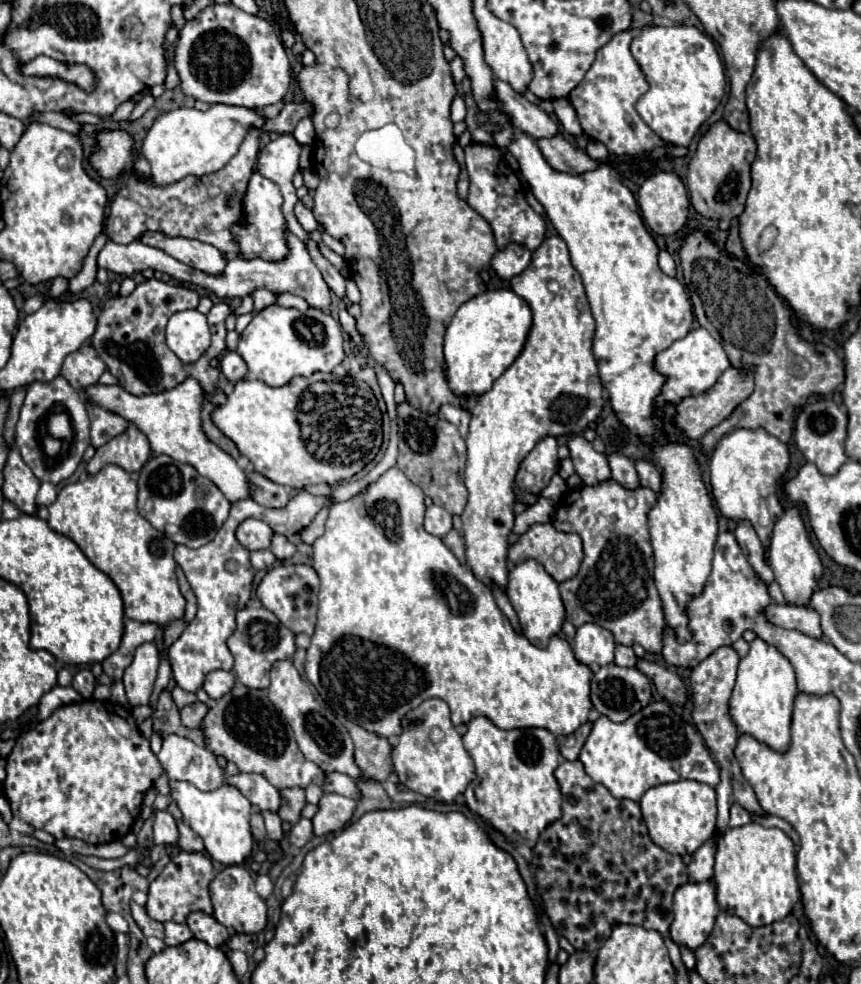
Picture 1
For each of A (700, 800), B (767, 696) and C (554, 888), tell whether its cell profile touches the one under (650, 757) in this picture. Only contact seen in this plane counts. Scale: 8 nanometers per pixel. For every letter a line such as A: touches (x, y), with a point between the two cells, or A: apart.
A: touches (675, 781)
B: apart
C: touches (603, 785)

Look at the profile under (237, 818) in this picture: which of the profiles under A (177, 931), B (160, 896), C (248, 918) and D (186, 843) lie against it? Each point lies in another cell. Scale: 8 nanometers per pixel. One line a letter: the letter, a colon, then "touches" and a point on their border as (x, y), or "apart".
A: apart
B: touches (210, 857)
C: touches (234, 864)
D: touches (196, 833)

